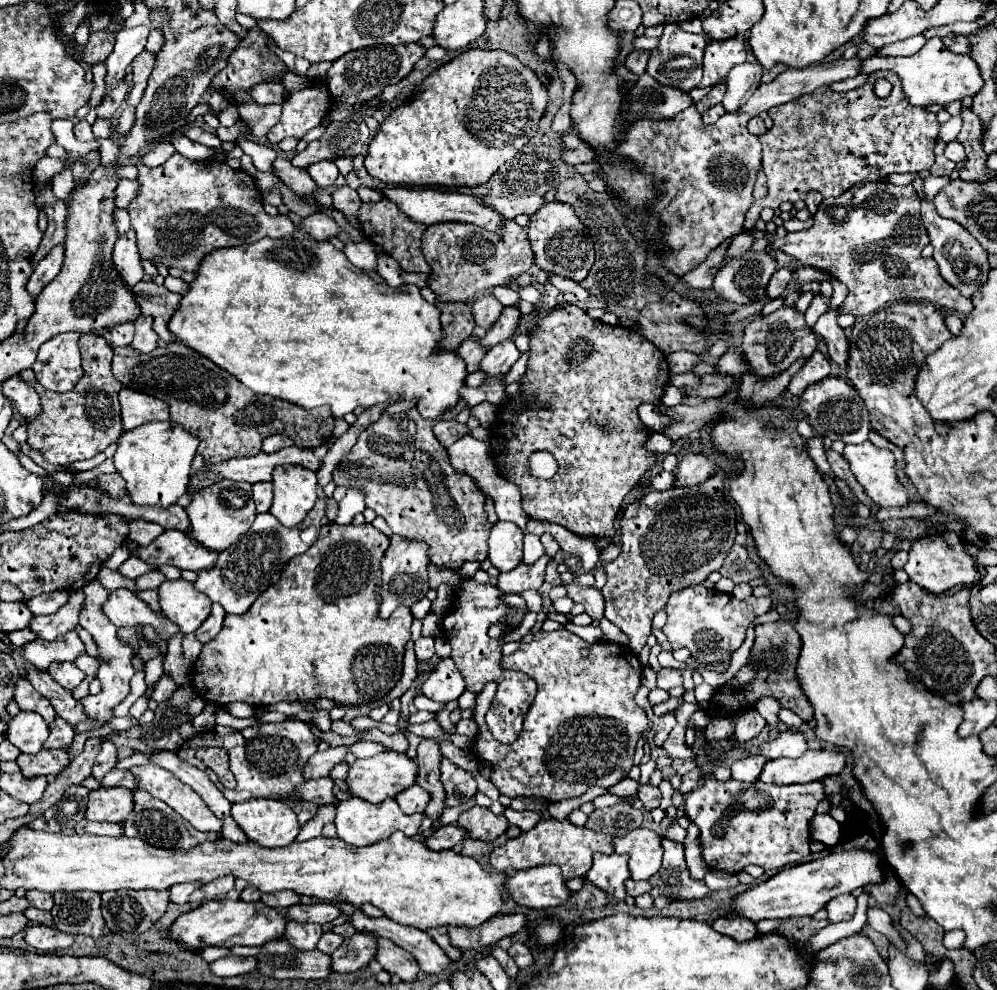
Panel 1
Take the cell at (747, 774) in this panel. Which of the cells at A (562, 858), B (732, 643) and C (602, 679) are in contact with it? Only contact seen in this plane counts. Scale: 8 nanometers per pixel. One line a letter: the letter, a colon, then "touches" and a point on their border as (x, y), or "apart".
A: apart
B: apart
C: apart

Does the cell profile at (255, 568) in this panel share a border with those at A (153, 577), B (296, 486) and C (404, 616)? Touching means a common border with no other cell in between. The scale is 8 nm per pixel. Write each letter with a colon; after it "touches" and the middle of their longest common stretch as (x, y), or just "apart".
A: apart
B: touches (293, 525)
C: touches (268, 587)

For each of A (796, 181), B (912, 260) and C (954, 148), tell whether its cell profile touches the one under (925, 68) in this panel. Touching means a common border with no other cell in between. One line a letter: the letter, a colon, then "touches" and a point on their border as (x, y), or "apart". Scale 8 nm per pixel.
A: touches (900, 85)
B: apart
C: apart

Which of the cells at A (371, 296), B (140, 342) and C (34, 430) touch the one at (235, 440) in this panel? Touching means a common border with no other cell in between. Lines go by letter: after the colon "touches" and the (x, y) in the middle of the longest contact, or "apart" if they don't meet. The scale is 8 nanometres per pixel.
A: touches (249, 387)
B: touches (141, 351)
C: touches (112, 370)

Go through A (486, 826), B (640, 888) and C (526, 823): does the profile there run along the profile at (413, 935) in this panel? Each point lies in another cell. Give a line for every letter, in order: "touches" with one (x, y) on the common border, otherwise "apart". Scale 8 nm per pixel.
A: apart
B: apart
C: apart

